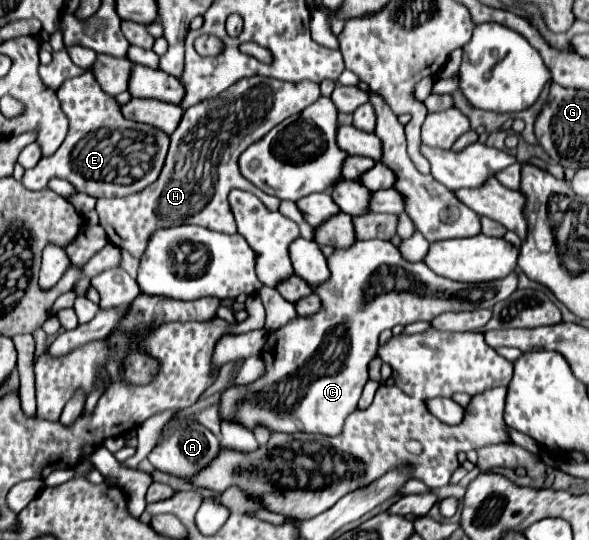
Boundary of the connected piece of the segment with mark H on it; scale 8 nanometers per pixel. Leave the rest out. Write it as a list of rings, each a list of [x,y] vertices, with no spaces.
[[[248,77],[228,87],[228,91],[220,93],[216,99],[188,107],[176,133],[170,135],[170,149],[160,177],[136,195],[96,201],[96,213],[100,217],[100,225],[106,229],[108,241],[140,259],[148,247],[150,235],[158,229],[192,223],[232,235],[234,215],[228,205],[230,189],[250,191],[270,211],[278,211],[280,199],[266,195],[240,175],[238,155],[248,145],[262,139],[280,121],[300,113],[318,97],[320,87],[312,81],[288,83],[270,77]]]

